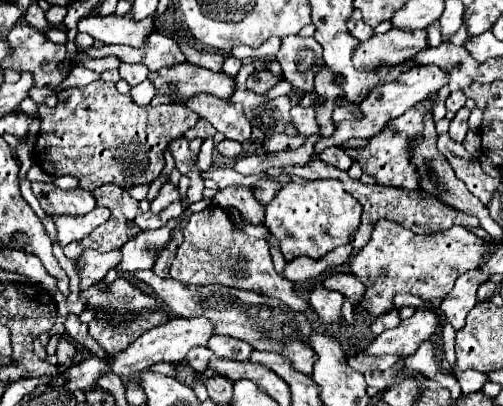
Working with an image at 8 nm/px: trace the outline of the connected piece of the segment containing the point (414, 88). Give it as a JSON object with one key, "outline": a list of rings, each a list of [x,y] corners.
{"outline":[[[432,64],[432,66],[416,66],[416,68],[412,68],[410,72],[404,72],[398,80],[386,82],[386,84],[374,88],[374,90],[370,92],[370,96],[360,104],[360,108],[364,110],[364,118],[362,118],[362,120],[356,120],[356,122],[350,122],[350,120],[340,122],[338,128],[336,128],[336,132],[334,132],[334,136],[330,136],[330,140],[322,140],[322,136],[320,136],[318,152],[316,152],[316,154],[320,154],[320,152],[322,152],[324,148],[328,148],[328,146],[338,146],[338,144],[342,144],[342,142],[346,142],[346,140],[352,140],[352,138],[372,138],[372,136],[376,136],[378,132],[384,130],[384,126],[386,126],[390,120],[402,116],[408,108],[412,108],[412,106],[418,104],[420,100],[424,100],[424,98],[436,94],[436,92],[438,92],[442,86],[446,86],[448,82],[450,82],[448,72]]]}

